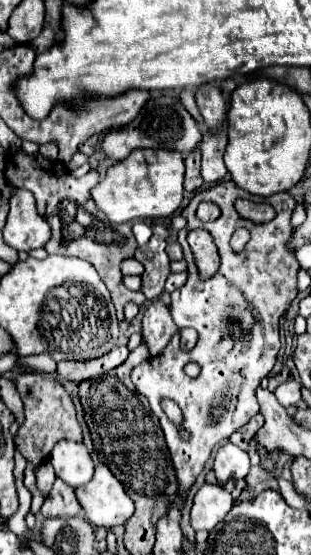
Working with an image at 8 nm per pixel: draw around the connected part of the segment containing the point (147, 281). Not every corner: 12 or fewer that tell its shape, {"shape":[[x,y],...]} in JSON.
{"shape":[[153,225],[149,243],[135,251],[145,267],[147,301],[163,293],[171,273],[165,253],[167,225]]}

